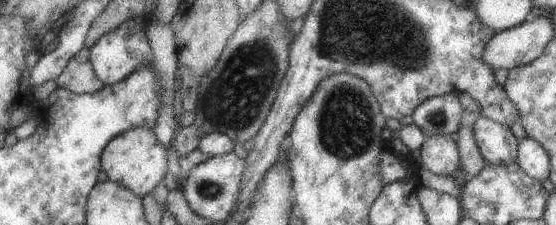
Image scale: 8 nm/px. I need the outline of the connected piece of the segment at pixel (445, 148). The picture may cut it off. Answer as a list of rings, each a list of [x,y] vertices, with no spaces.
[[[454,136],[426,137],[427,140],[420,148],[419,162],[417,163],[420,166],[417,168],[439,176],[451,176],[454,172],[461,170],[460,164],[458,164],[458,150],[456,150]]]

